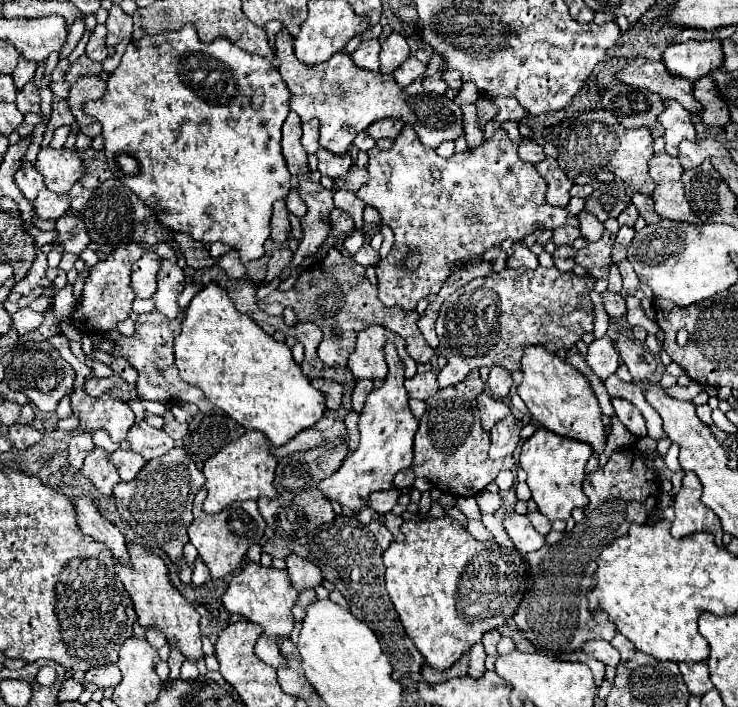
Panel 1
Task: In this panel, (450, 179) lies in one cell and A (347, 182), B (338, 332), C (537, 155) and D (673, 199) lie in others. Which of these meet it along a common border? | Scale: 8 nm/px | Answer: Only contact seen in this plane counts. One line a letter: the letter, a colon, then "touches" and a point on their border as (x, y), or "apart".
A: touches (367, 180)
B: touches (392, 305)
C: touches (521, 158)
D: apart

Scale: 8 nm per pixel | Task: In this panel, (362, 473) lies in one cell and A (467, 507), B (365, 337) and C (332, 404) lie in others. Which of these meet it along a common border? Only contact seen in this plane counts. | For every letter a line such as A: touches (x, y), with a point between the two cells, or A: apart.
A: apart
B: touches (397, 355)
C: apart

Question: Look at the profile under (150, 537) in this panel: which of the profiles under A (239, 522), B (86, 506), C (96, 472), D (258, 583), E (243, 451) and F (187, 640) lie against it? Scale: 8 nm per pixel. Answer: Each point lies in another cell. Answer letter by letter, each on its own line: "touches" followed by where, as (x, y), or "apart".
A: touches (192, 514)
B: touches (119, 530)
C: touches (112, 492)
D: apart
E: touches (205, 478)
F: touches (140, 546)

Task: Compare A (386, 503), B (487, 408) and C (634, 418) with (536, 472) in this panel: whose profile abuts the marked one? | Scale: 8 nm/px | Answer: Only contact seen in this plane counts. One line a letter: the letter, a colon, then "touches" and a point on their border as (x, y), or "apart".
A: apart
B: apart
C: apart

